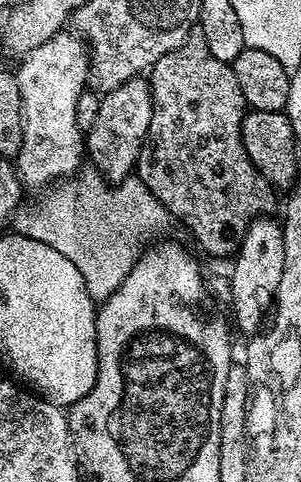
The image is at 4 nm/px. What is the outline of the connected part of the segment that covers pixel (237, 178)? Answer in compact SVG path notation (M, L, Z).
M200 29L194 30L189 38L185 40L185 43L179 45L179 49L175 49L163 57L159 57L159 61L153 64L151 68L151 86L153 94L153 116L151 117L148 138L145 140L145 144L142 145L141 152L137 158L135 168L136 178L141 179L143 185L147 185L150 193L165 206L166 211L169 212L170 216L176 222L178 219L183 226L189 227L190 233L197 238L198 245L207 254L214 255L217 259L227 258L226 260L228 260L236 252L241 238L245 236L245 230L249 228L249 224L253 222L254 218L260 216L262 212L272 212L269 210L273 207L273 194L275 194L271 184L261 176L259 169L255 169L255 165L251 161L251 157L247 155L247 149L243 143L241 126L247 114L247 104L243 95L243 89L239 89L239 81L235 77L232 66L219 61L219 57L215 57L215 53L211 53L211 49L205 40L205 34Z

